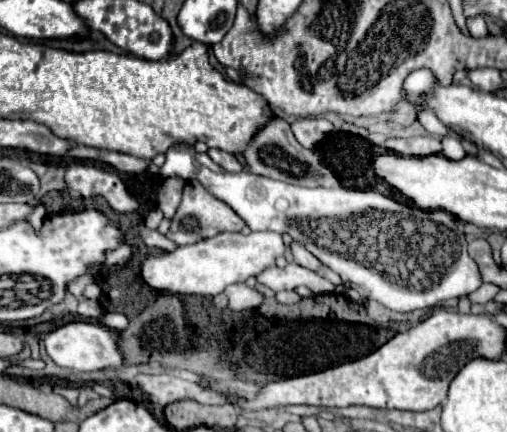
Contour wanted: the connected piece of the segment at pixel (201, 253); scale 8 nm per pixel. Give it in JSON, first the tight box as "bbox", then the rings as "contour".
{"bbox":[141,232,285,296],"contour":[[[221,232],[213,238],[205,238],[191,246],[179,246],[175,252],[145,258],[141,266],[141,276],[151,288],[161,292],[217,296],[227,286],[245,282],[249,276],[257,276],[265,268],[275,266],[275,260],[283,256],[283,252],[285,244],[281,234],[277,232]]]}

